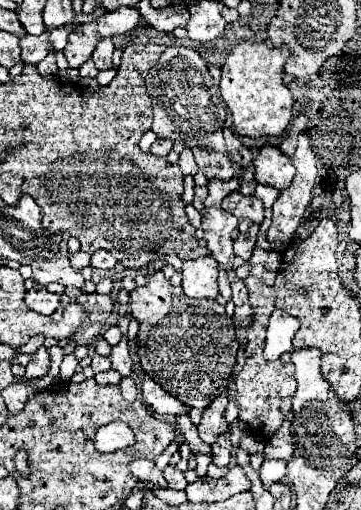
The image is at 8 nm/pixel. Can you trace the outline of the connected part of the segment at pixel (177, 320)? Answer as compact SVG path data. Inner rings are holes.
M161 270L149 276L147 286L135 288L129 296L131 314L140 322L137 354L143 372L189 406L189 418L197 426L211 400L227 392L227 380L237 364L239 342L233 320L217 300L185 298L181 286L173 286Z

